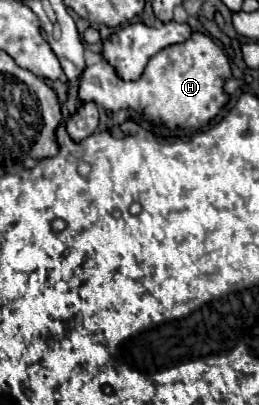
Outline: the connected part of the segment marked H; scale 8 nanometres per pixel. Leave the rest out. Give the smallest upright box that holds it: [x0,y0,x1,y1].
[80,33,232,129]

